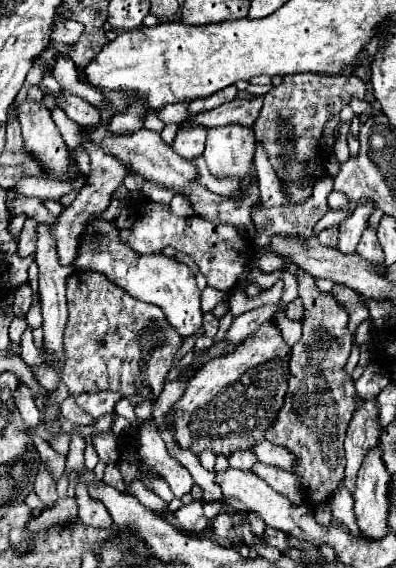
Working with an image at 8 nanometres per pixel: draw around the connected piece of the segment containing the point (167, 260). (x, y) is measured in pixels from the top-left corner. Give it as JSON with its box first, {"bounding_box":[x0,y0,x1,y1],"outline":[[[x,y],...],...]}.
{"bounding_box":[73,217,203,339],"outline":[[[101,217],[93,219],[87,225],[85,237],[81,239],[81,251],[77,261],[73,263],[77,269],[87,269],[87,271],[97,271],[109,277],[115,285],[125,289],[131,297],[143,301],[143,303],[153,303],[163,309],[167,323],[177,329],[177,333],[185,339],[195,335],[201,329],[203,323],[203,311],[199,305],[201,291],[195,283],[195,275],[191,269],[173,257],[165,257],[161,253],[157,255],[145,255],[137,257],[121,239],[119,239],[119,229],[103,221]]]}

